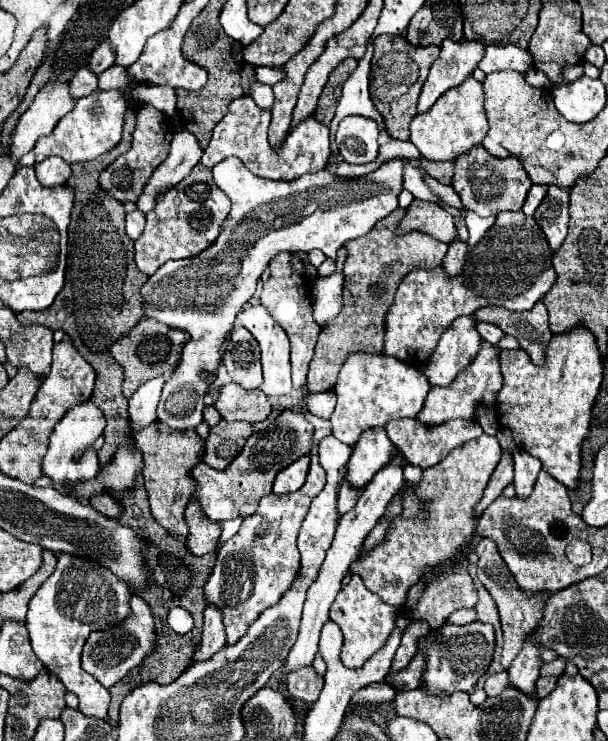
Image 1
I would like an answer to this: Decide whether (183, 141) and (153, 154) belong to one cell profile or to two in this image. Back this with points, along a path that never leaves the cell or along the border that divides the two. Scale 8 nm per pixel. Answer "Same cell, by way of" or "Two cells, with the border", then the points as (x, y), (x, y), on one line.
Two cells, with the border (136, 203), (146, 182), (149, 182), (149, 179), (152, 177), (154, 170), (170, 154), (170, 144), (175, 130)

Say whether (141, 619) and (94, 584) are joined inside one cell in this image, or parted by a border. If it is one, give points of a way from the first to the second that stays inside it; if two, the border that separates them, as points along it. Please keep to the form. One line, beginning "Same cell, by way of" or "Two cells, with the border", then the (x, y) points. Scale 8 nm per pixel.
Two cells, with the border (114, 623), (127, 620), (132, 615), (132, 607), (130, 606), (130, 600), (134, 593)

